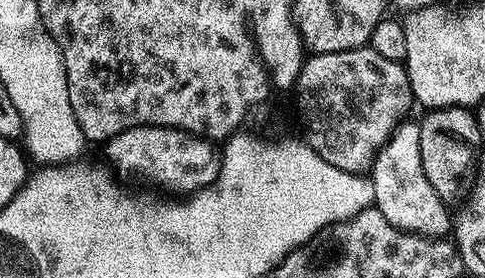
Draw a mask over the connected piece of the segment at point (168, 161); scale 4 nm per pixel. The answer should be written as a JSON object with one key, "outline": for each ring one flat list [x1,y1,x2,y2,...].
{"outline":[[141,125,132,127,128,131,120,131,120,135,110,137,104,142,106,157,122,173,135,173,170,193,182,193,181,195,193,195,200,189,206,189,218,177,220,158,214,149,215,146,209,140,195,137,184,132,183,129,169,129,163,125]]}

